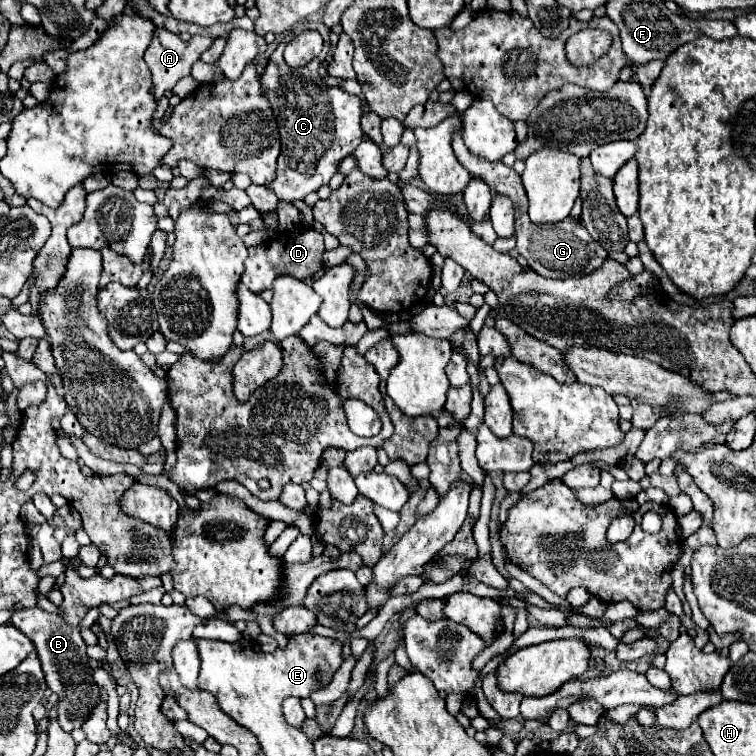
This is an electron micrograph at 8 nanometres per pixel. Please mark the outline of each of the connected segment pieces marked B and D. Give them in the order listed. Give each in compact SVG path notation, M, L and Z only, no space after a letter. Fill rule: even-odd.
M38 605L14 613L12 625L18 631L22 631L34 643L34 647L38 651L38 657L42 661L42 669L46 675L46 683L48 683L50 691L54 691L58 695L56 719L60 721L62 729L73 731L82 727L82 723L86 721L86 713L90 713L90 707L94 707L94 703L98 703L98 699L100 699L100 687L92 679L92 667L88 663L86 643L80 637L78 627L72 627L60 615L48 613L48 611L40 609ZM48 669L56 669L56 671L48 671Z
M298 229L294 233L282 233L278 237L268 239L262 245L256 245L256 247L248 249L248 261L246 261L242 283L246 287L250 287L250 291L260 293L264 289L270 289L272 281L278 275L282 275L284 271L288 275L296 277L296 279L312 277L322 265L322 253L324 253L324 237L322 237L322 233L318 233L314 229Z

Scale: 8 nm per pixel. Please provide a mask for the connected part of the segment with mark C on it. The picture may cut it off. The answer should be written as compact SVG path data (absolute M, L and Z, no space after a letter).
M318 23L318 33L324 39L324 49L318 59L308 63L304 69L292 69L286 65L282 57L284 45L280 45L270 57L270 63L262 75L262 87L268 101L272 103L282 143L282 153L278 157L278 175L266 187L276 193L278 201L286 203L304 201L308 193L318 191L322 185L326 185L336 173L340 161L352 155L354 147L362 143L360 99L338 87L324 85L318 75L318 67L330 49L330 29Z

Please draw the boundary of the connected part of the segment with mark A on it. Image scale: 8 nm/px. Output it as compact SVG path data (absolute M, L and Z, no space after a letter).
M158 27L150 47L146 49L146 63L152 73L154 83L154 97L164 97L176 81L190 75L192 65L200 59L200 55L212 45L214 39L194 35L188 43L184 43L178 35Z

